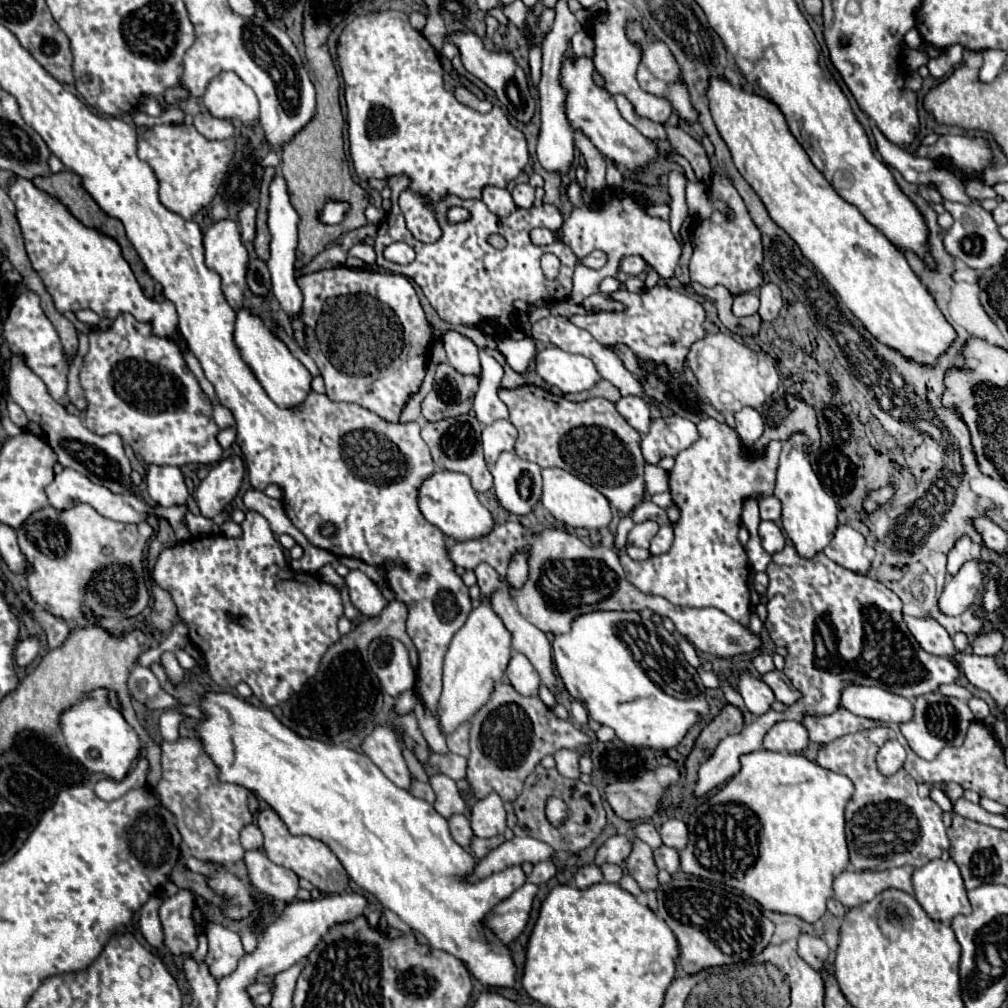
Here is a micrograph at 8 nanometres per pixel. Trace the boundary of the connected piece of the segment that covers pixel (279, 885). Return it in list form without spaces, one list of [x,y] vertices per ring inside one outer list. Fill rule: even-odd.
[[[245,851],[243,861],[247,867],[249,881],[255,889],[283,903],[291,903],[295,899],[299,885],[291,869],[275,865],[259,851]]]

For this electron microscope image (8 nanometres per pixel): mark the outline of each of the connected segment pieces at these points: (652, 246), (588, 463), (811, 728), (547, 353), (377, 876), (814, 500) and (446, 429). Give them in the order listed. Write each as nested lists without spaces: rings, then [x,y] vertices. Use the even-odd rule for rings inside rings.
[[[573,183],[569,187],[567,195],[575,207],[573,213],[569,215],[569,219],[565,219],[565,223],[562,224],[558,232],[552,232],[549,229],[533,229],[531,241],[535,245],[543,247],[543,245],[549,245],[549,243],[560,239],[567,245],[571,245],[575,255],[589,255],[593,249],[601,249],[607,253],[607,265],[601,269],[589,269],[585,265],[577,265],[575,275],[573,275],[573,293],[569,295],[569,299],[573,303],[583,303],[585,297],[589,297],[591,293],[597,293],[597,285],[607,277],[615,277],[619,270],[621,257],[627,257],[627,255],[643,257],[645,263],[649,267],[653,267],[663,279],[673,277],[679,255],[681,255],[681,247],[679,247],[675,235],[671,233],[671,227],[667,221],[657,219],[657,217],[649,217],[643,209],[643,203],[633,199],[627,193],[619,193],[619,197],[617,197],[617,193],[607,189],[603,193],[601,205],[595,205],[593,209],[589,209],[583,203],[581,187],[577,183]],[[613,195],[615,195],[615,199],[613,199]]]
[[[535,385],[499,389],[499,399],[509,409],[509,421],[519,431],[515,453],[539,467],[559,467],[595,487],[607,497],[613,509],[627,515],[643,501],[641,435],[619,415],[611,401],[601,397],[571,403]]]
[[[839,707],[833,715],[829,717],[805,717],[805,727],[809,731],[809,739],[813,743],[819,743],[819,745],[825,745],[825,743],[831,743],[843,735],[849,735],[849,733],[857,733],[861,729],[869,729],[869,727],[877,727],[877,725],[889,725],[895,729],[897,733],[897,739],[899,743],[907,749],[907,755],[911,753],[905,737],[901,735],[899,727],[895,723],[883,723],[883,721],[873,721],[873,719],[863,719],[863,717],[857,717],[853,715],[851,711],[847,711],[845,707]]]
[[[547,347],[539,351],[535,369],[549,385],[559,387],[563,393],[581,393],[601,381],[593,361],[567,353],[559,347]]]
[[[229,693],[205,695],[203,711],[205,719],[197,725],[197,731],[205,751],[221,769],[221,781],[237,783],[267,801],[293,835],[309,835],[323,841],[361,889],[375,895],[385,909],[399,915],[413,931],[425,935],[433,949],[447,951],[461,959],[481,985],[515,985],[517,967],[513,951],[485,927],[485,917],[495,905],[505,901],[525,883],[521,867],[509,867],[485,879],[469,881],[477,861],[469,851],[453,841],[447,819],[443,819],[431,803],[417,799],[409,791],[391,783],[367,755],[355,753],[343,745],[325,745],[321,741],[297,737],[297,733],[285,729],[269,709],[253,707]]]
[[[795,433],[789,441],[783,443],[779,469],[777,469],[777,483],[775,483],[775,497],[783,503],[783,515],[781,523],[787,533],[787,537],[793,541],[797,553],[803,559],[813,559],[817,553],[821,553],[833,539],[837,529],[837,505],[835,501],[825,493],[821,481],[813,473],[807,455],[803,453],[805,435]]]
[[[457,415],[457,417],[449,417],[437,423],[427,423],[421,429],[421,437],[427,443],[427,447],[431,449],[433,461],[439,469],[445,471],[459,471],[469,475],[471,485],[475,491],[487,491],[493,485],[493,477],[485,465],[483,459],[483,449],[481,449],[481,423],[475,419],[475,415]]]

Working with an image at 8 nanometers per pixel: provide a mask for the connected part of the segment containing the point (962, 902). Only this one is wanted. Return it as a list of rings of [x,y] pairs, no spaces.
[[[933,859],[927,865],[915,869],[915,873],[913,873],[913,887],[915,887],[915,899],[927,911],[927,915],[931,919],[935,919],[935,921],[949,923],[955,915],[969,915],[971,913],[967,891],[965,891],[961,873],[959,873],[959,869],[957,869],[953,859],[949,859],[949,861]]]

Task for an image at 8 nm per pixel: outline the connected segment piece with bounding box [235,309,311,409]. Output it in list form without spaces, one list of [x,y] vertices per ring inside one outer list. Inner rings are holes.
[[[241,309],[237,313],[235,343],[237,343],[245,363],[253,369],[255,377],[267,391],[267,395],[281,409],[299,409],[311,391],[311,373],[301,365],[299,359],[295,359],[289,353],[289,349],[285,349],[285,343],[277,341],[277,337],[273,337],[273,333],[269,333],[269,329],[265,329],[265,323],[259,317],[253,317],[247,309]]]

